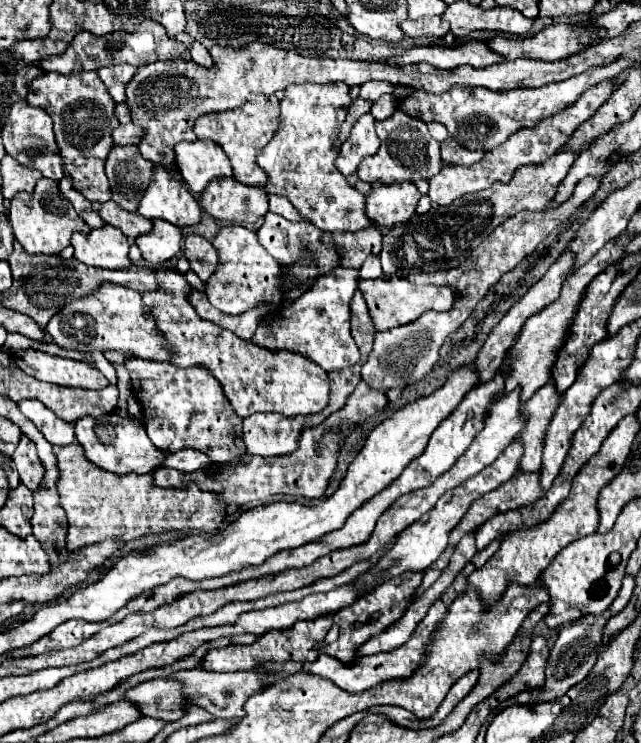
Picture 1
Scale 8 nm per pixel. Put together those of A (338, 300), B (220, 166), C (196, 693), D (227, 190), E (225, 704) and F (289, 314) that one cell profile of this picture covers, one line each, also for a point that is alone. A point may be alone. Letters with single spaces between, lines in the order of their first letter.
A F
B
C E
D

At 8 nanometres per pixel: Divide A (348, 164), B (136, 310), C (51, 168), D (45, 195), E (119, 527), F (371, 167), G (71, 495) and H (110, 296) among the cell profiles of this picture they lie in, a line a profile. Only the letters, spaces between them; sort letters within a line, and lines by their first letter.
A
B H
C
D
E G
F

